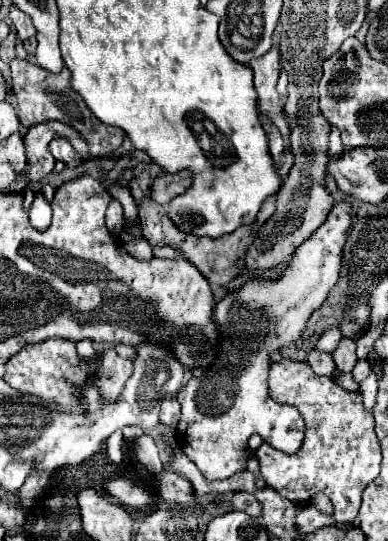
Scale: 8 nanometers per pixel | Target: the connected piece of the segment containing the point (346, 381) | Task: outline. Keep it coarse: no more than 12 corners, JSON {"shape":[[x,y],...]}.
{"shape":[[335,372],[333,380],[349,392],[357,392],[359,384],[351,374]]}

